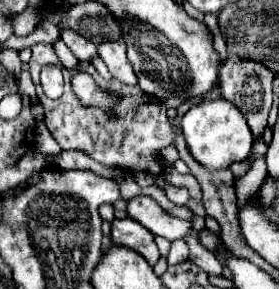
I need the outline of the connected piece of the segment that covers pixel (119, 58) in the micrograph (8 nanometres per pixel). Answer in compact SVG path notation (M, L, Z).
M115 40L115 42L103 42L97 46L97 52L101 56L101 60L107 64L109 72L119 78L125 84L137 84L135 72L129 66L129 60L125 56L125 42L123 40Z

